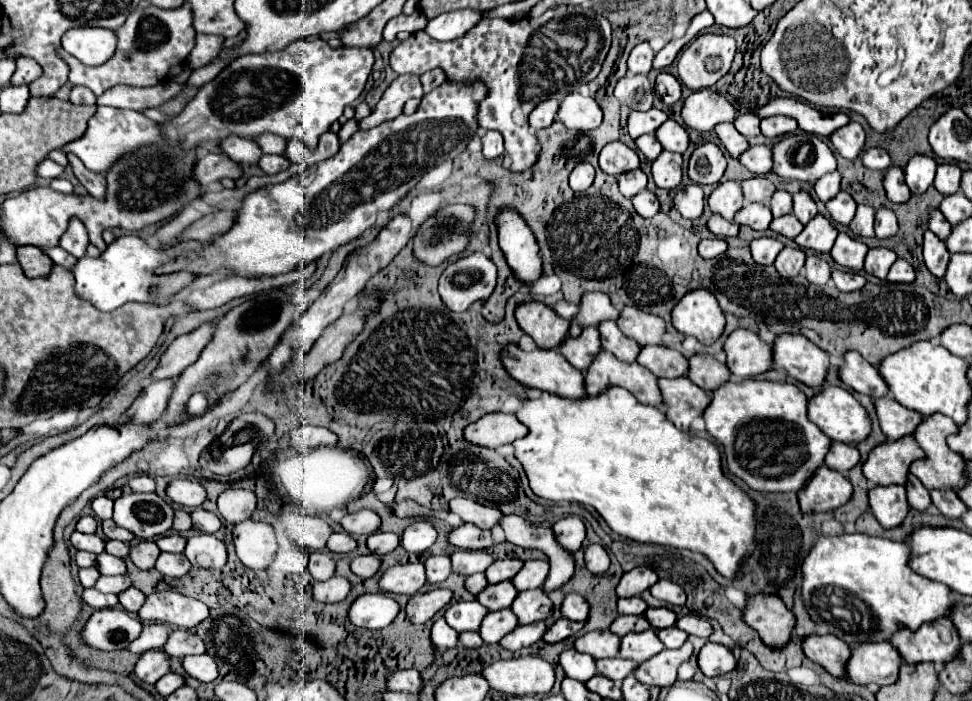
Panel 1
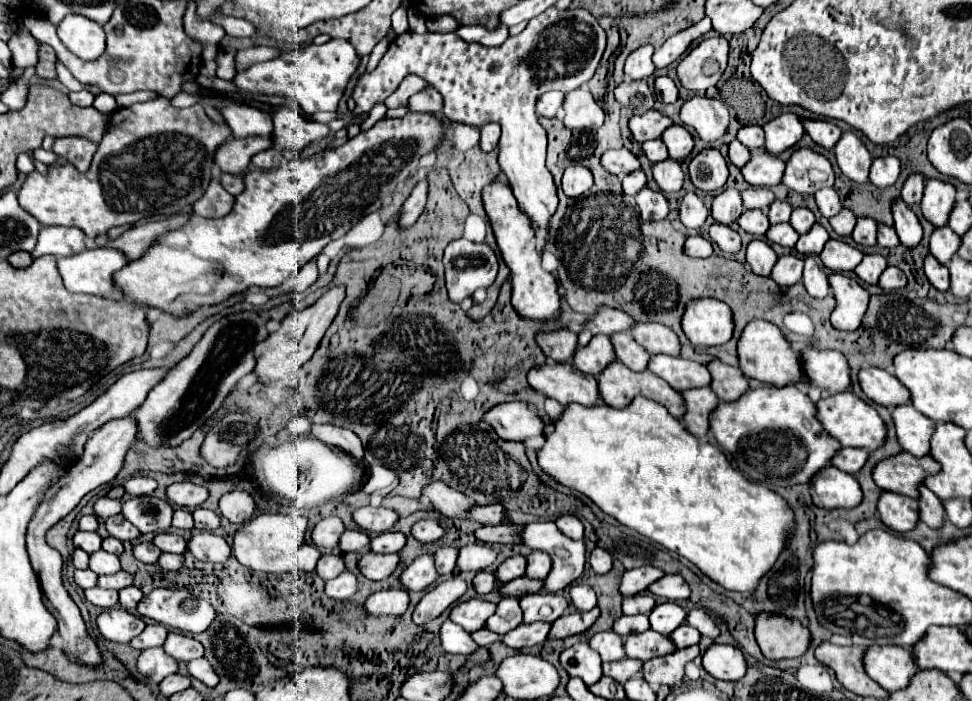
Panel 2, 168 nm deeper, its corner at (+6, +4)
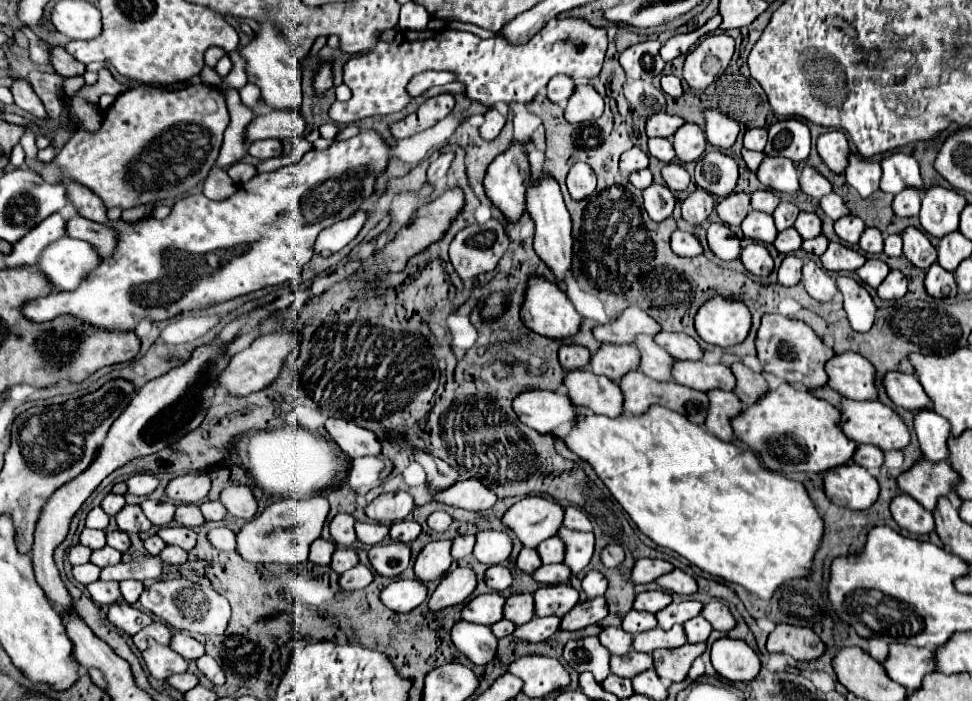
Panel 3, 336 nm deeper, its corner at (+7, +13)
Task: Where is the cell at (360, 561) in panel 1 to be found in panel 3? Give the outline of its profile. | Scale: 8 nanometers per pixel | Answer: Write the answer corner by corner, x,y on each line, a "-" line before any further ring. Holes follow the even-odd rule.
404,543
374,545
368,553
374,571
384,577
396,577
402,571
406,571
406,567
410,563
410,555
412,555
412,551

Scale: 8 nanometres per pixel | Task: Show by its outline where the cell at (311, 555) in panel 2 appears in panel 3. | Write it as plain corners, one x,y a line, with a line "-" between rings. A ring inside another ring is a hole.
316,539
310,547
310,561
318,563
318,565
330,565
332,561
332,551
336,551
336,545
332,541
324,541
324,539

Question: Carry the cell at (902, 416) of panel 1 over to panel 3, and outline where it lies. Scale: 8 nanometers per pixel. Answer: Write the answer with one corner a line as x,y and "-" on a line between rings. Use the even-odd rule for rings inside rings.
932,409
920,411
914,415
914,431
920,441
920,449
930,461
946,461
948,459
948,437
950,423
940,417

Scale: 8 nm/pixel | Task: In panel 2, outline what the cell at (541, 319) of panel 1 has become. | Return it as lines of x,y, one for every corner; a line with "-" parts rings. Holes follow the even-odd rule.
559,328
551,332
537,332
537,344
555,362
571,362
577,348
577,334
569,328

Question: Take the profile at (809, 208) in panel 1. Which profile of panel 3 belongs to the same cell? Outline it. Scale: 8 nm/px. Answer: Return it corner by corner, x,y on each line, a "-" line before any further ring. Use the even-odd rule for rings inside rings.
800,213
794,223
794,229
800,233
802,239
812,239
812,237
820,235
822,223
816,213

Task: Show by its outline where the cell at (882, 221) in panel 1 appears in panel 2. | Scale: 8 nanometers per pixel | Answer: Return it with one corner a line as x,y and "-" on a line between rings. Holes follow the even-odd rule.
879,224
879,230
877,230
877,242
879,242
881,246
895,248
895,246
899,244
895,228
893,228
893,226
885,226
885,224

